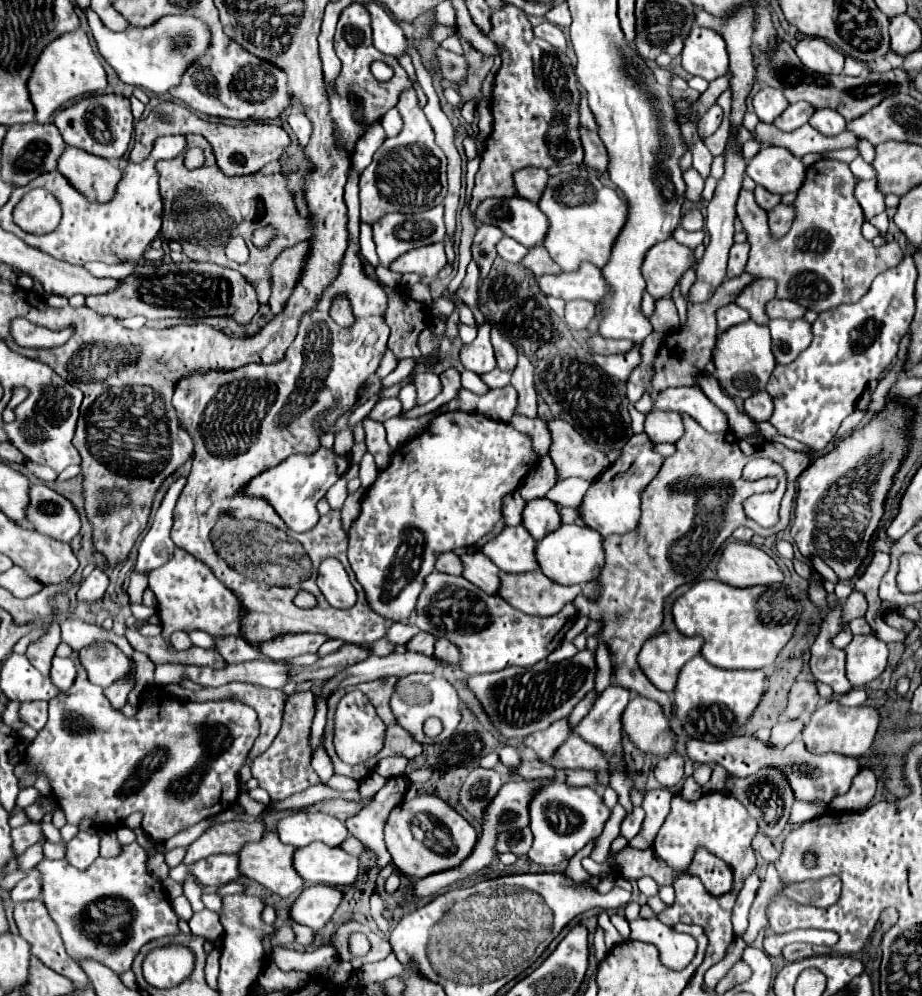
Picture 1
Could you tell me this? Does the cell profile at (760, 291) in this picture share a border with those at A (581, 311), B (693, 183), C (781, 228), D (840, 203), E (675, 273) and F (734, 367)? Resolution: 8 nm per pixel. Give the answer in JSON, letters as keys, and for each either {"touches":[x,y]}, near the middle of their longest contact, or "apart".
{"A":"apart","B":"apart","C":"apart","D":{"touches":[772,279]},"E":"apart","F":{"touches":[758,323]}}

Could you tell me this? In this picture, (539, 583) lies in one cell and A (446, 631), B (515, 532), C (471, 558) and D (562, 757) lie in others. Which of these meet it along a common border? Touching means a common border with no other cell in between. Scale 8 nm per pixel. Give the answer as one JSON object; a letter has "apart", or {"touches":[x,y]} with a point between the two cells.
{"A":{"touches":[529,613]},"B":{"touches":[518,572]},"C":{"touches":[499,582]},"D":"apart"}

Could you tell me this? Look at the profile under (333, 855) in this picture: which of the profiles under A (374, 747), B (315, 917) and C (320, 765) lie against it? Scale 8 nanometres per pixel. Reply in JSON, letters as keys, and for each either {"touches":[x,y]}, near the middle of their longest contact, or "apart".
{"A":"apart","B":{"touches":[322,883]},"C":"apart"}

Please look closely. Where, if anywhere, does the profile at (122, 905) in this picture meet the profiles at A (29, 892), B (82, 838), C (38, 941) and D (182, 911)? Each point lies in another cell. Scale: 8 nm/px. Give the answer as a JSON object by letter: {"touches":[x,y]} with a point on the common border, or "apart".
{"A":{"touches":[40,881]},"B":{"touches":[77,867]},"C":{"touches":[58,932]},"D":{"touches":[173,910]}}

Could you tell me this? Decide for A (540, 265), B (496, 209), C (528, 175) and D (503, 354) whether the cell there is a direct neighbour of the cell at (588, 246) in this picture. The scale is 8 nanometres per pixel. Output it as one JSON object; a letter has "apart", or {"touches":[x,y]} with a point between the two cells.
{"A":{"touches":[551,257]},"B":{"touches":[545,220]},"C":{"touches":[543,188]},"D":"apart"}

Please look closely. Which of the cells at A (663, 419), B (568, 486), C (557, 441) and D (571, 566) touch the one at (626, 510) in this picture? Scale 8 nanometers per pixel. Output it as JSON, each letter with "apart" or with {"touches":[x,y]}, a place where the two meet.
{"A":{"touches":[648,437]},"B":{"touches":[584,496]},"C":{"touches":[600,474]},"D":{"touches":[593,529]}}

